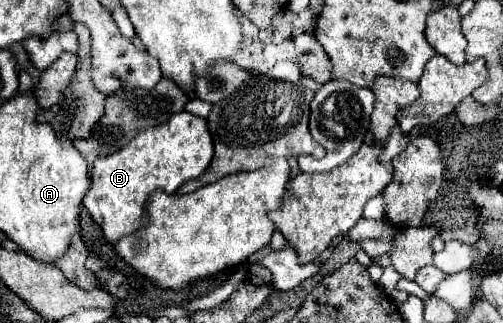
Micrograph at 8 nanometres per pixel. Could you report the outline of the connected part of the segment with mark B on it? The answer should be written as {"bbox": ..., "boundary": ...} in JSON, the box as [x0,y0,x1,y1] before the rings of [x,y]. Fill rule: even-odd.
{"bbox":[83,111,213,243],"boundary":[[[181,111],[167,123],[151,127],[135,135],[123,149],[95,159],[91,169],[91,187],[85,193],[83,205],[91,213],[93,221],[103,229],[103,237],[109,243],[117,243],[119,237],[131,235],[147,223],[145,205],[147,197],[161,189],[175,193],[185,181],[199,177],[213,159],[213,141],[207,129],[207,121]]]}

